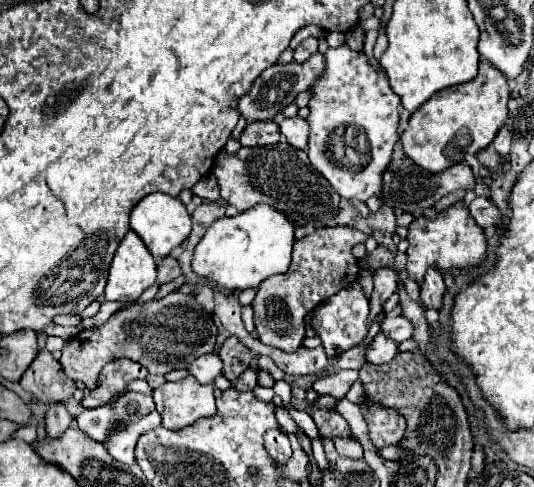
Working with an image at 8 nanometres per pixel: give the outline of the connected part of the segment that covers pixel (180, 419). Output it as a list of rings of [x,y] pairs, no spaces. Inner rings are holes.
[[[192,375],[176,383],[164,383],[152,391],[156,411],[162,415],[166,429],[182,429],[198,421],[200,417],[212,417],[214,405],[214,383],[202,385]]]

